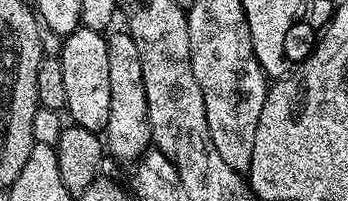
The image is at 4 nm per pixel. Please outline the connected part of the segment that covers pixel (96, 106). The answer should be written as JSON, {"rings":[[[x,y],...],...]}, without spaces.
{"rings":[[[86,28],[76,29],[63,38],[64,46],[60,53],[60,66],[62,67],[62,80],[66,86],[66,113],[77,125],[86,127],[90,131],[100,133],[107,130],[110,119],[110,53],[108,51],[108,38],[104,33],[90,31]]]}

